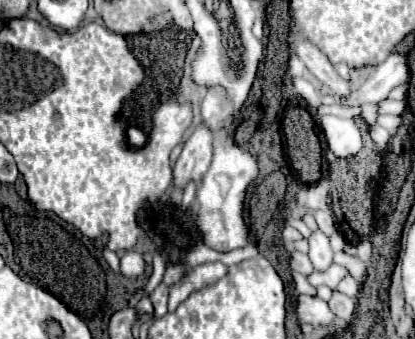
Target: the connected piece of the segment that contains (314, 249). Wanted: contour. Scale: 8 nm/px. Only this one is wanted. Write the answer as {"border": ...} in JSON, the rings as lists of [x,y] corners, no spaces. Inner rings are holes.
{"border":[[[313,232],[309,238],[309,258],[317,272],[325,272],[333,264],[333,250],[329,246],[329,238],[323,232]]]}

